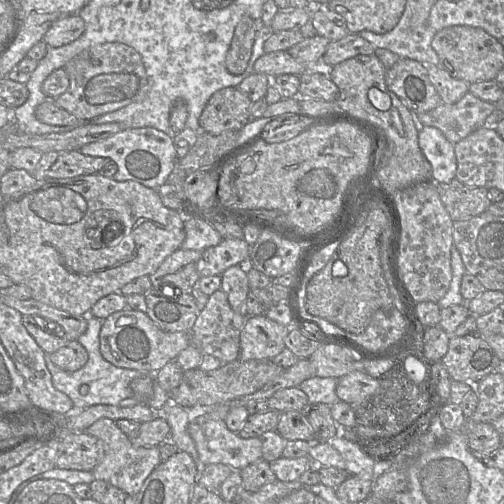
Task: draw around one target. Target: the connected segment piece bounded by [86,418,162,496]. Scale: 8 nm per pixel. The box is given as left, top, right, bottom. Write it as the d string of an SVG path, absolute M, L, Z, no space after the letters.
M100 419L93 423L86 432L99 439L103 446L102 459L92 471L95 480L106 481L129 496L134 496L140 491L147 477L162 462L157 446L140 447L134 445L128 435L112 419Z

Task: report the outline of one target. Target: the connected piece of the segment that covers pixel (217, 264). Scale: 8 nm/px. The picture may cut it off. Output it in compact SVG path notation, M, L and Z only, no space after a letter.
M224 238L216 245L207 248L198 262L199 276L221 275L231 266L247 260L250 245L243 239Z

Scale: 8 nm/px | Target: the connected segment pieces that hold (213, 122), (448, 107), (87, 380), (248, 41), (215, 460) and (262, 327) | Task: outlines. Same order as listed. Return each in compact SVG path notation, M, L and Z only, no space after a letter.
M239 88L219 89L209 98L200 115L199 124L212 135L227 130L240 130L252 120L249 111L251 102Z
M467 92L456 103L442 103L435 109L416 116L420 126L437 128L448 141L455 144L487 125L488 117L495 112L496 108L495 104Z
M91 314L83 316L85 316L88 321L88 327L86 331L79 336L77 341L86 349L88 361L79 370L67 372L57 367L51 361L50 354L45 354L45 363L51 374L54 387L72 400L75 410L83 410L90 406L100 404L120 406L123 400L135 401L130 383L137 377L150 373L119 368L105 360L99 349L99 333L103 319L94 317Z
M244 15L235 27L226 55L225 65L232 74L241 74L247 68L252 55L256 35L266 27L261 18Z
M193 413L188 431L194 441L198 459L203 465L225 464L240 471L262 459L262 445L259 437L242 438L238 433L229 430L225 420L204 417L203 413Z
M264 314L247 317L240 333L239 358L271 360L285 347L285 338L292 327L279 324Z

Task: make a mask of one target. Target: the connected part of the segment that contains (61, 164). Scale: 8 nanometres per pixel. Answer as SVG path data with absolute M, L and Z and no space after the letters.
M79 150L59 151L56 162L47 172L49 178L71 178L95 174L110 160L82 154Z

